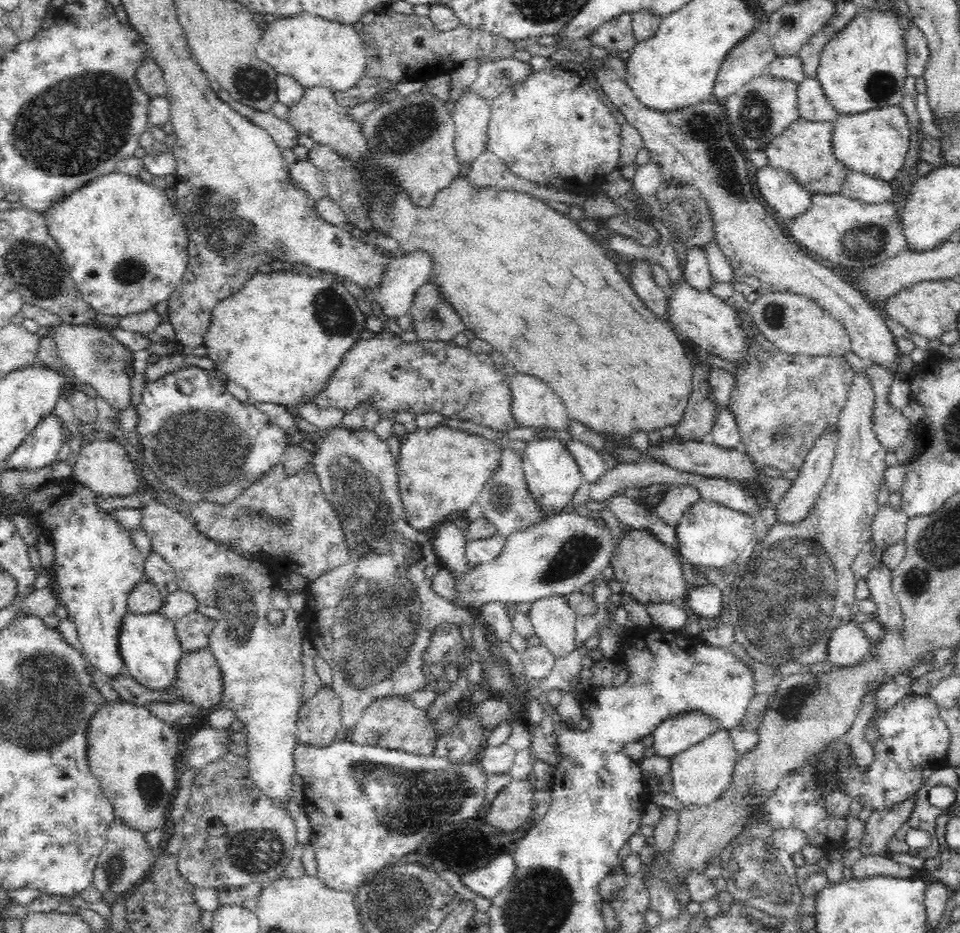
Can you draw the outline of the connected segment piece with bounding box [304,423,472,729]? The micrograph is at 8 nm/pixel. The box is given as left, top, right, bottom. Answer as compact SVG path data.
M339 424L336 428L324 431L324 440L320 442L317 451L315 452L312 462L315 466L316 475L319 478L321 489L326 495L327 501L331 503L332 509L341 520L343 533L345 534L347 545L349 546L350 558L346 564L341 564L328 572L324 572L317 579L311 581L304 591L307 596L307 604L305 612L309 616L310 636L312 636L313 650L318 656L322 656L324 660L331 666L333 673L332 689L340 700L341 716L343 717L343 726L346 729L353 729L362 714L366 712L368 707L372 707L378 699L406 699L410 700L412 694L420 692L420 690L433 690L434 685L428 679L430 676L427 672L424 663L422 663L422 654L428 649L429 642L432 638L434 629L442 622L461 622L464 627L467 627L470 618L472 618L471 610L460 609L456 605L450 603L446 598L440 596L432 589L431 579L426 578L426 568L430 564L440 564L440 558L435 551L433 545L433 537L426 536L410 527L405 519L405 513L398 488L398 475L396 472L395 456L390 449L390 446L376 433L376 428L350 429L346 424Z

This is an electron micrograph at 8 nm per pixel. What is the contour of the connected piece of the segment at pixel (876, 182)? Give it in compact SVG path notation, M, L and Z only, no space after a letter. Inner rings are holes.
M852 171L841 194L866 204L882 204L893 200L895 190L891 181Z

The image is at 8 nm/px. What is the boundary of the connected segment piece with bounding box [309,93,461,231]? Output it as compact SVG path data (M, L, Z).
M412 93L405 99L396 99L395 101L381 104L360 121L360 135L362 135L364 141L366 141L366 150L360 152L358 156L354 156L352 160L347 158L347 156L342 156L341 153L334 151L333 147L330 145L316 144L314 145L314 148L309 150L309 160L318 168L318 171L322 173L325 182L327 182L327 186L329 186L329 197L346 212L347 217L349 218L350 227L356 226L362 231L377 230L375 222L371 219L371 202L380 197L386 201L388 207L393 207L397 196L404 193L404 195L410 198L410 202L412 202L416 208L430 208L430 206L434 204L436 195L440 194L440 190L448 188L450 184L454 182L454 179L458 178L458 174L460 174L461 165L457 162L456 155L454 154L455 122L453 115L450 115L448 112L448 109L444 104L444 99L435 97L434 95L428 95L428 93Z

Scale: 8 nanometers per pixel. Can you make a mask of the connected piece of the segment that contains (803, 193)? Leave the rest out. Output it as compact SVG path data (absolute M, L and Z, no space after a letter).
M768 165L758 169L756 182L760 194L776 210L778 218L800 216L810 206L812 195L787 171Z

